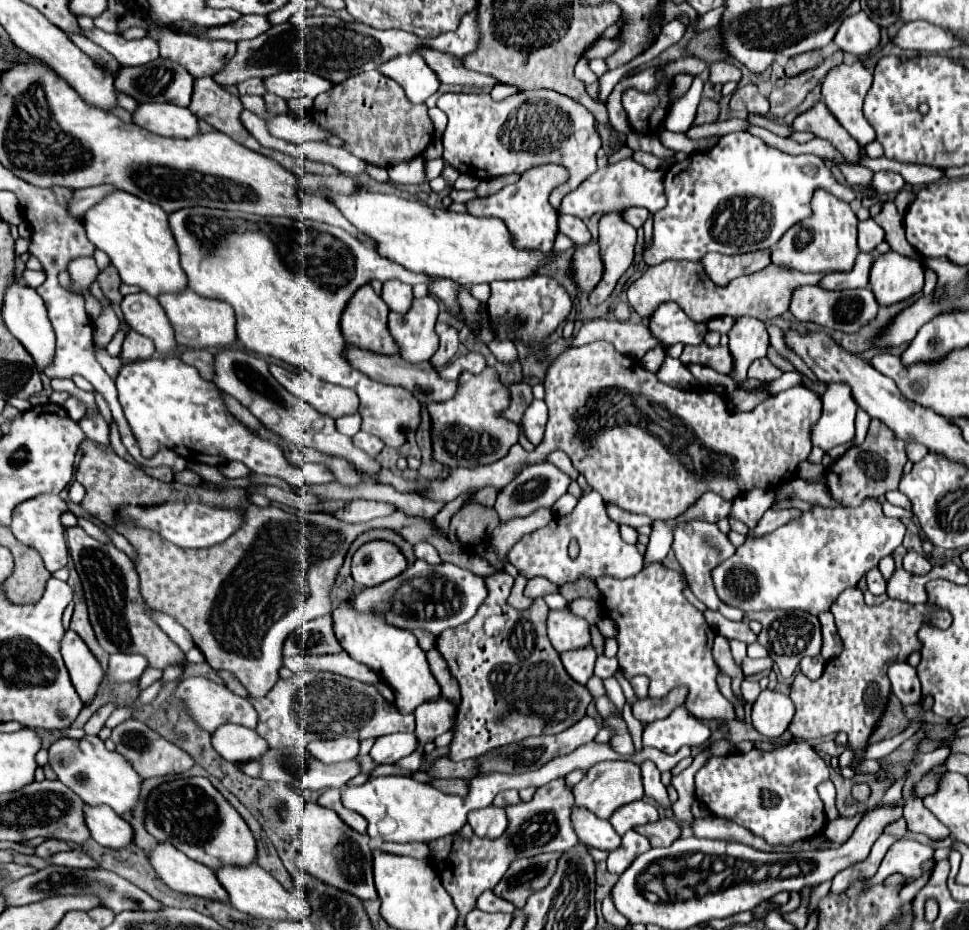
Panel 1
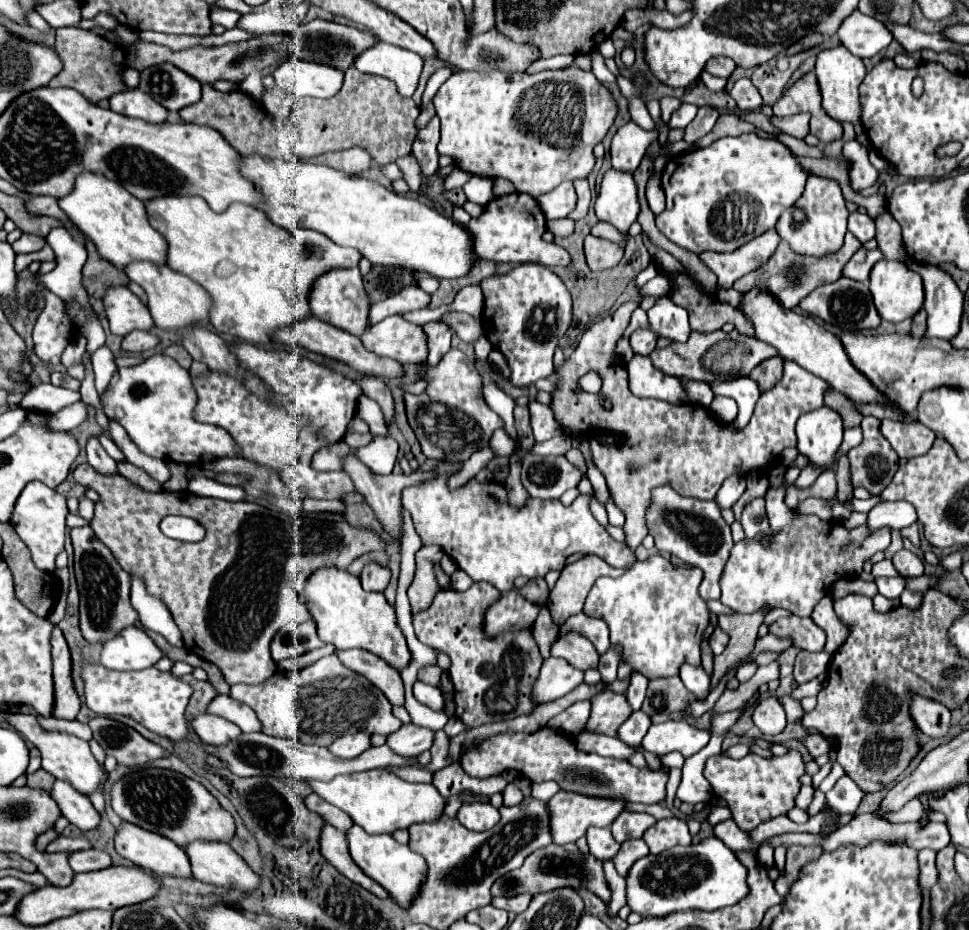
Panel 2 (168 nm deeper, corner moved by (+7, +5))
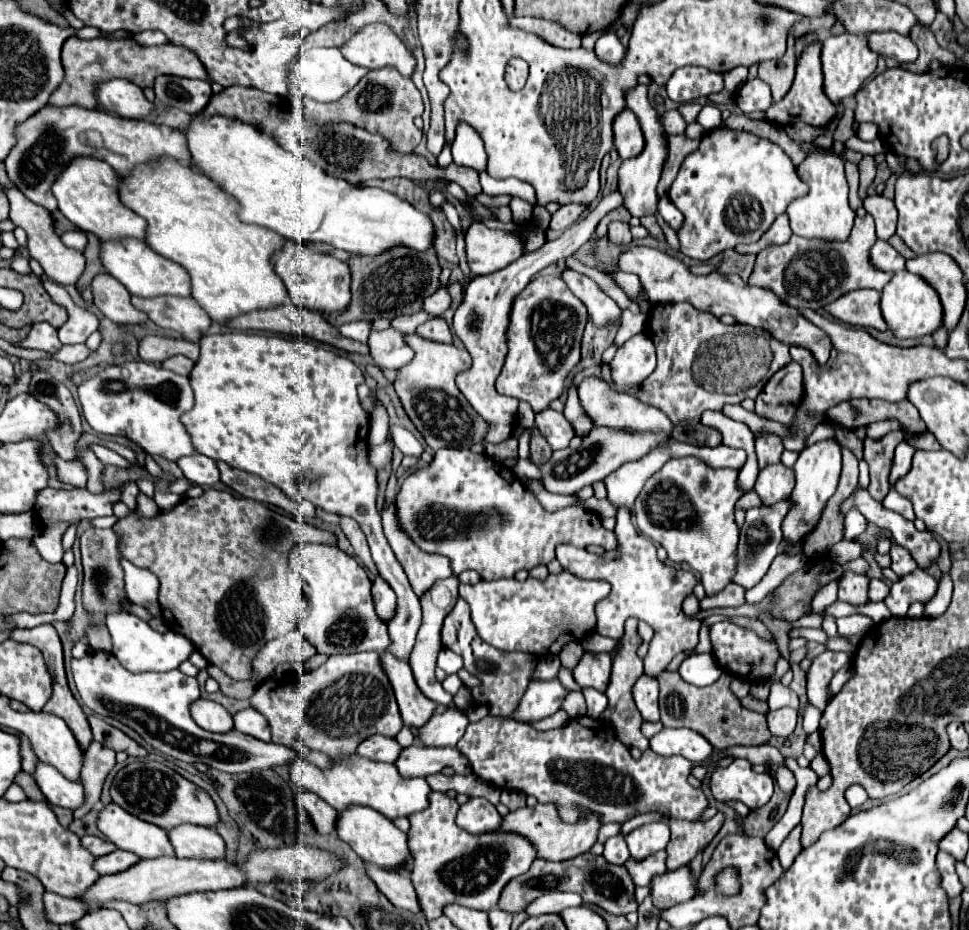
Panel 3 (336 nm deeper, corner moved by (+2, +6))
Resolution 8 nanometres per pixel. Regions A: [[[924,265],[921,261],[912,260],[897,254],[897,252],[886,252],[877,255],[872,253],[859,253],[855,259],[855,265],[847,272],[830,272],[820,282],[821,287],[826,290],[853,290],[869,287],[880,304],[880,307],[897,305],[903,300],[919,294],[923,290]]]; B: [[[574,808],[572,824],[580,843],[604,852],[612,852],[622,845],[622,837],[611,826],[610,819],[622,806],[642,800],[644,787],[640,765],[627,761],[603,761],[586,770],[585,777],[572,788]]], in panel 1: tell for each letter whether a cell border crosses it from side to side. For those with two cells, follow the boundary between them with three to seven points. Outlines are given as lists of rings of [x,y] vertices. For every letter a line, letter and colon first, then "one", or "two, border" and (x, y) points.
A: two, border (877, 255), (869, 270), (868, 286)
B: two, border (574, 807), (585, 808), (603, 820), (609, 821)

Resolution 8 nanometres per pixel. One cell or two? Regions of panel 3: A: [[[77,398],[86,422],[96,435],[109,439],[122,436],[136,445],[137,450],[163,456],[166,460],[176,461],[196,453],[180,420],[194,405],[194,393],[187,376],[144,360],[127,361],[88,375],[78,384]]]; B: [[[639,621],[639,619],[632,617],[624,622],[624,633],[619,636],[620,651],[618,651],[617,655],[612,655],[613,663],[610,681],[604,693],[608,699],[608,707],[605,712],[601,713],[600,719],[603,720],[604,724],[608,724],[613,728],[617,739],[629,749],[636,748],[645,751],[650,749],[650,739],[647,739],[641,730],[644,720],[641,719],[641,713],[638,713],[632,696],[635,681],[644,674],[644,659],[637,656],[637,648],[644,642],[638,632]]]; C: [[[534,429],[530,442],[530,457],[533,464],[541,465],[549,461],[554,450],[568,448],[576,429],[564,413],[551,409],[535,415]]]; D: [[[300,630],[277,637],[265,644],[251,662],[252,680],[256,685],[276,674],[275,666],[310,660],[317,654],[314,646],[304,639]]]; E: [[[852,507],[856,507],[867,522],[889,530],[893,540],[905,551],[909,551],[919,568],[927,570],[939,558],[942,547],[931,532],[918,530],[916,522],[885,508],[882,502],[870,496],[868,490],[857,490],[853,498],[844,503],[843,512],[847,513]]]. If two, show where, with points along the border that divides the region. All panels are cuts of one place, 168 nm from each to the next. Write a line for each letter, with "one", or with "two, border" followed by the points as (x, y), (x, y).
A: one
B: one
C: two, border (534, 429), (546, 439), (553, 450)
D: one
E: one

